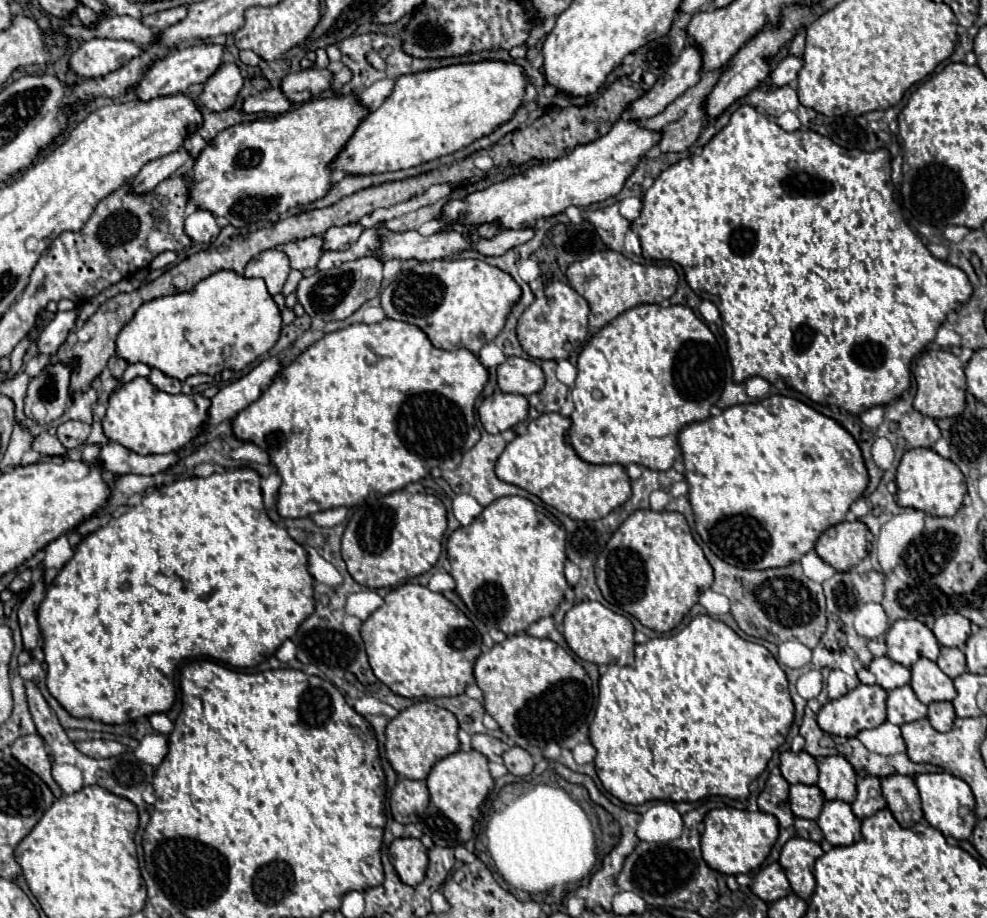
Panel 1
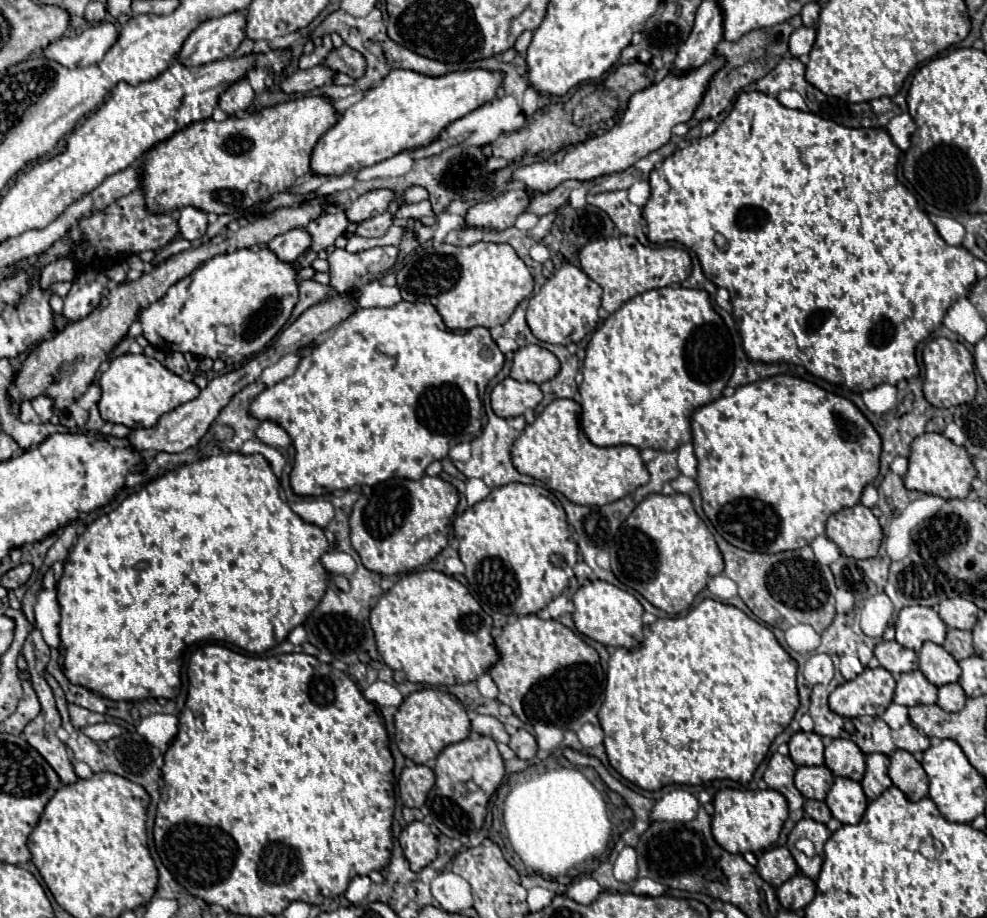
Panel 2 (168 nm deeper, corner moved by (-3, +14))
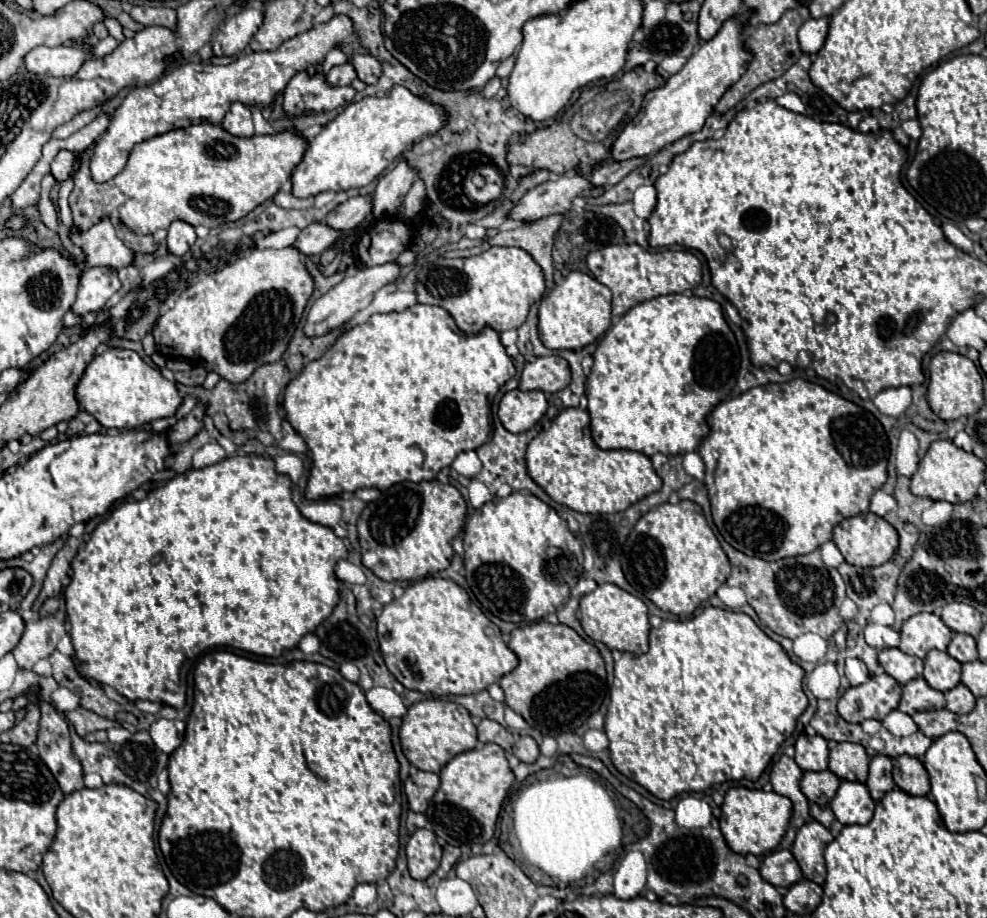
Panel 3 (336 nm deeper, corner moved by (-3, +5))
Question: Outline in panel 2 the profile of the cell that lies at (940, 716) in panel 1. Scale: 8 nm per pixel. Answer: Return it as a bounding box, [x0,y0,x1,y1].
[938,683,966,711]

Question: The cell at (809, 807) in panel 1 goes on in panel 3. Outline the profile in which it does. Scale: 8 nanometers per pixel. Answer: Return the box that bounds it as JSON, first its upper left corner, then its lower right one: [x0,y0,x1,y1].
[800,772,840,806]

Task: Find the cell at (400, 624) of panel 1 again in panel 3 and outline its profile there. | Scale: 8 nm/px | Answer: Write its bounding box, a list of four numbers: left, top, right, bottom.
[376,578,518,696]

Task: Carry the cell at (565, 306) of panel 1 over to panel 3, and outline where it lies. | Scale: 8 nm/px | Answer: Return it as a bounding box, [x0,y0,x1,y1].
[538,272,612,350]

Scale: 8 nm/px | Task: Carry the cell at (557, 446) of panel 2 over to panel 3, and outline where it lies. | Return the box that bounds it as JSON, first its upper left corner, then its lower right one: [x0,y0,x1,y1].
[526,408,662,514]

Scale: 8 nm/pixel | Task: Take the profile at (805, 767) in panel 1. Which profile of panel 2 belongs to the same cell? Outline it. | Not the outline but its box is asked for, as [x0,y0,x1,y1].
[788,731,824,765]

